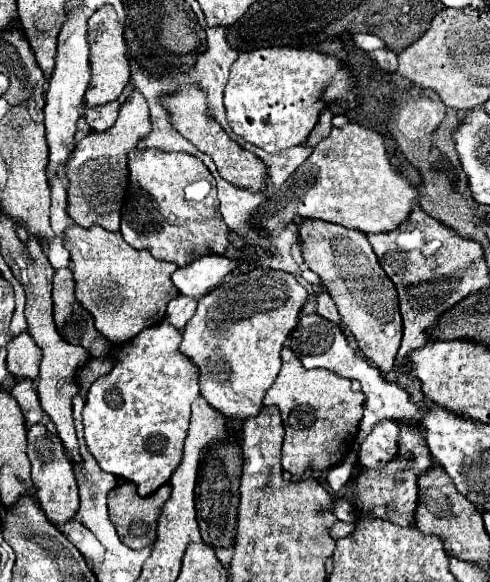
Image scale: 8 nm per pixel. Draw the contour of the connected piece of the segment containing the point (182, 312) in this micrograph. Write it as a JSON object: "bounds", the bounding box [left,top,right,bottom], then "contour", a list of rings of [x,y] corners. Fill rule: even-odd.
{"bounds":[166,295,196,331],"contour":[[[178,295],[176,299],[172,299],[168,303],[168,311],[166,311],[166,321],[172,323],[178,331],[184,329],[184,325],[188,323],[188,319],[196,313],[196,301],[184,295]]]}

